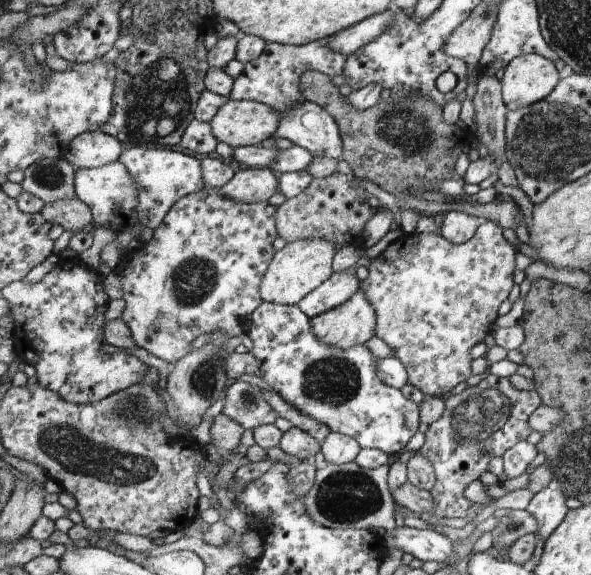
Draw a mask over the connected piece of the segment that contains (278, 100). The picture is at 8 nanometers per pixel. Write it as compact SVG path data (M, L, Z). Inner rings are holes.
M330 37L306 45L271 42L260 58L244 64L242 73L235 79L231 98L237 101L256 100L267 104L281 115L282 120L290 110L294 110L298 104L305 101L301 89L301 78L304 73L318 71L330 77L344 75L347 60L346 54L332 50Z

